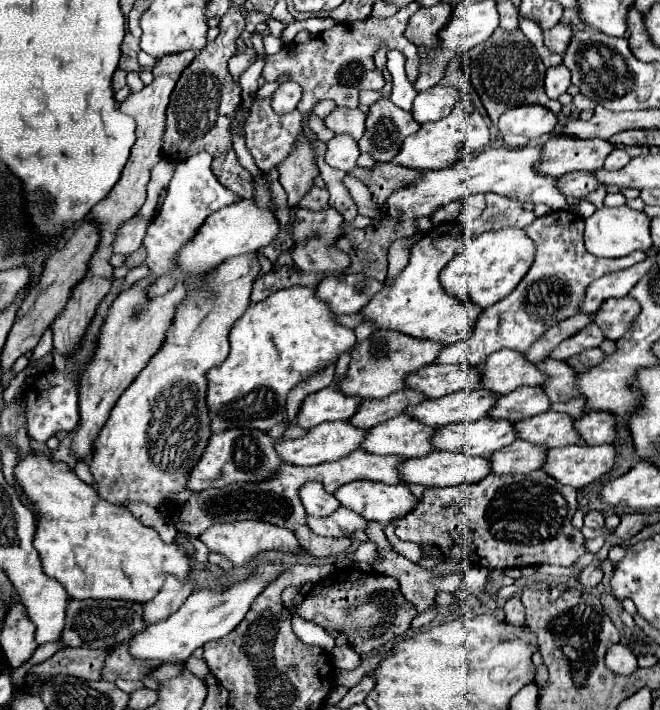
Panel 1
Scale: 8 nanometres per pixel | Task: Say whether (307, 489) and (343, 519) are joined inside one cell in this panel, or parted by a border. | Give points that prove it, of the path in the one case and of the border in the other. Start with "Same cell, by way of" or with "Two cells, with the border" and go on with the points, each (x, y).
Two cells, with the border (306, 515), (310, 515), (316, 518), (325, 518), (331, 516), (334, 512), (337, 512), (338, 508), (341, 505)

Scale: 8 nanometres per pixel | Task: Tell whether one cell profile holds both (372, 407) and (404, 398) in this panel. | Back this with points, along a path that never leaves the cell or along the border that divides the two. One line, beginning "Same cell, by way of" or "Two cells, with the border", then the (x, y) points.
Same cell, by way of (389, 406)

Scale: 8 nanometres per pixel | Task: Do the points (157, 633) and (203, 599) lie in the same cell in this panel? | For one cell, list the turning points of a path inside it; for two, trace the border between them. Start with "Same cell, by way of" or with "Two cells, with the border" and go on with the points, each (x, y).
Same cell, by way of (180, 618)

